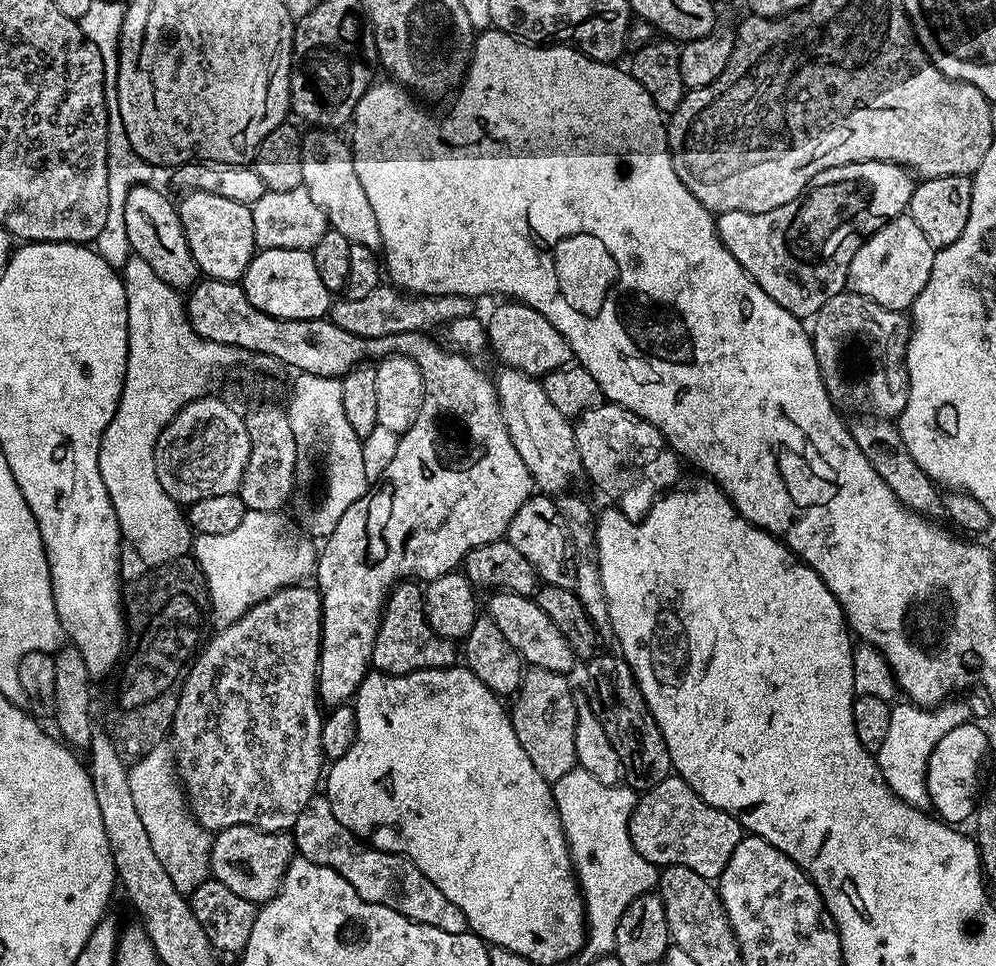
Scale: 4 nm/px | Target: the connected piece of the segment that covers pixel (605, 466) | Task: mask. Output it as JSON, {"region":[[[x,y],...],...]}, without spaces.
{"region":[[[605,402],[581,412],[575,417],[574,427],[581,469],[586,476],[588,472],[589,478],[602,491],[616,496],[631,484],[640,484],[643,480],[659,490],[668,490],[679,481],[676,479],[680,476],[681,457],[664,441],[664,435],[650,426],[650,422],[638,418],[638,414]]]}

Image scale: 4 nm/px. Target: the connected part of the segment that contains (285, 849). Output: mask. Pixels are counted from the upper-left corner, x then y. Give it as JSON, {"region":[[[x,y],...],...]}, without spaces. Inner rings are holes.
{"region":[[[248,824],[220,829],[213,835],[209,871],[224,886],[257,906],[276,895],[284,872],[292,857],[297,855],[291,831],[267,832]]]}

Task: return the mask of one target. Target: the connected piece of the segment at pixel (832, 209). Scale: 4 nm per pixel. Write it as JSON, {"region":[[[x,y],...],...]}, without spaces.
{"region":[[[871,160],[834,166],[830,170],[822,170],[822,174],[814,174],[811,184],[800,191],[798,198],[786,202],[786,206],[778,206],[762,214],[742,210],[719,213],[715,217],[716,233],[722,246],[738,258],[738,266],[745,268],[750,278],[754,278],[754,282],[758,282],[758,286],[778,302],[778,306],[790,310],[790,314],[795,316],[812,318],[818,309],[830,302],[830,298],[834,298],[834,294],[845,291],[850,262],[860,247],[887,220],[905,215],[913,187],[913,173],[898,164]]]}

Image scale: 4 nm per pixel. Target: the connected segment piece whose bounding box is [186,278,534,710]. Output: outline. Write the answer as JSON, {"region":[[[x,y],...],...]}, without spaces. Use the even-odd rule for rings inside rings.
{"region":[[[211,278],[201,279],[187,293],[186,311],[192,329],[203,340],[270,356],[277,365],[296,368],[297,373],[342,378],[349,370],[367,360],[379,362],[388,356],[408,356],[424,373],[422,410],[418,410],[414,426],[410,426],[410,430],[397,439],[400,441],[388,460],[388,484],[380,484],[377,488],[375,485],[363,501],[362,508],[360,504],[350,506],[350,510],[338,518],[338,526],[334,526],[334,530],[323,541],[324,548],[322,544],[318,552],[314,584],[322,602],[322,634],[316,667],[316,694],[325,709],[334,709],[340,704],[349,703],[360,689],[360,683],[368,677],[380,613],[384,611],[389,592],[401,582],[427,582],[457,571],[467,552],[501,539],[507,533],[510,518],[514,518],[522,502],[534,494],[532,475],[530,470],[526,470],[526,462],[522,462],[518,450],[514,450],[510,434],[506,434],[506,422],[502,422],[493,377],[475,368],[467,355],[449,350],[443,343],[435,344],[431,335],[403,332],[367,340],[334,326],[327,318],[274,318],[250,303],[239,283]],[[444,412],[452,412],[452,428],[458,432],[458,444],[452,444],[452,460],[444,460],[444,452],[436,452],[436,420],[444,420]],[[363,508],[364,532],[368,537],[360,540],[360,511]]]}

